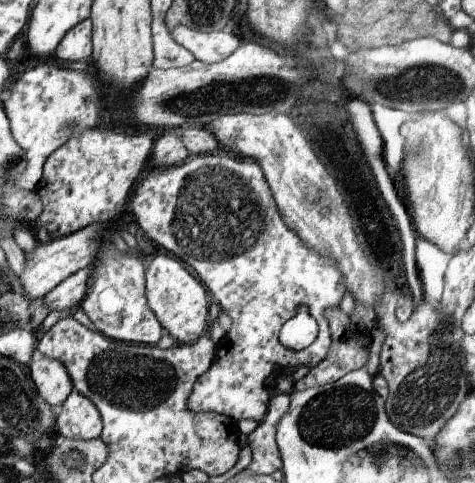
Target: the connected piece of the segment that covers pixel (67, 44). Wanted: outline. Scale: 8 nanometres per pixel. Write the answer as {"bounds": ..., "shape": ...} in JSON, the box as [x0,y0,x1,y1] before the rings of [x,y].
{"bounds":[54,17,93,62],"shape":[[[90,17],[80,24],[75,24],[62,37],[54,54],[60,62],[76,62],[91,58],[93,51],[93,22]]]}

